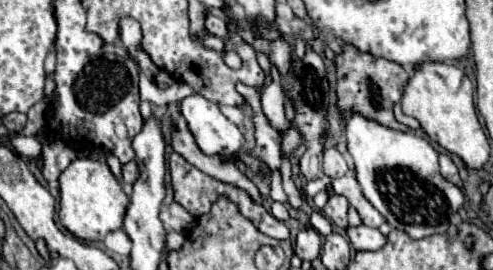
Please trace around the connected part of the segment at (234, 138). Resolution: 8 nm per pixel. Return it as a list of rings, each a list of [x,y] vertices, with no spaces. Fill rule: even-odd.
[[[191,95],[191,97],[185,97],[181,101],[181,115],[185,117],[187,125],[189,125],[189,131],[193,133],[199,149],[205,153],[205,155],[219,155],[219,157],[231,157],[235,155],[239,149],[241,149],[241,143],[245,141],[243,139],[243,133],[239,131],[239,127],[235,123],[231,123],[221,111],[219,111],[219,105],[213,103],[213,101],[207,101],[203,95]]]

